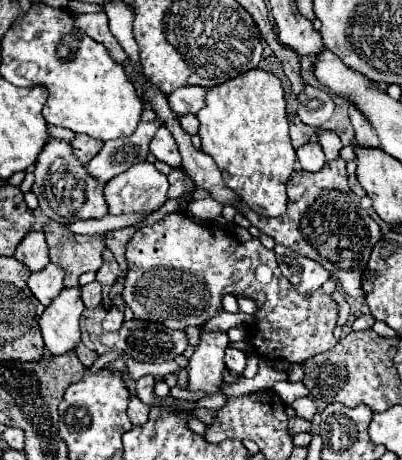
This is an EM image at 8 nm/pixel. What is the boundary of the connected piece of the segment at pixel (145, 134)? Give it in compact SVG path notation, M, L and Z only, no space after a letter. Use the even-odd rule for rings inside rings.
M158 120L146 124L142 122L134 136L128 136L126 140L112 140L102 146L102 150L86 164L86 170L92 178L96 178L100 184L106 184L110 178L126 172L126 168L146 160L148 144L154 136L154 132L160 128Z

